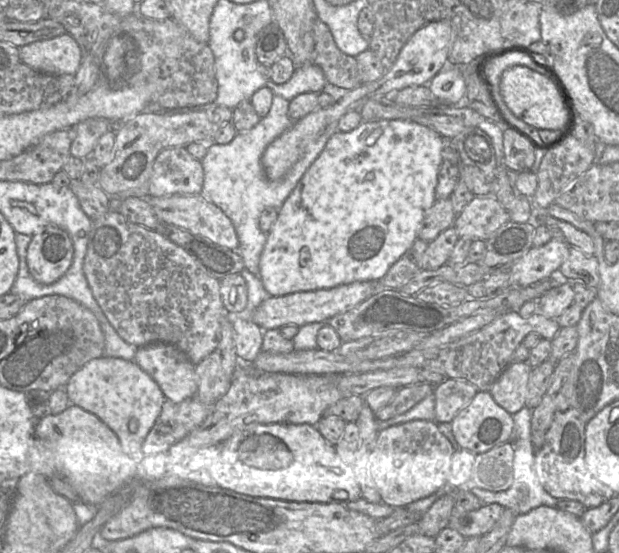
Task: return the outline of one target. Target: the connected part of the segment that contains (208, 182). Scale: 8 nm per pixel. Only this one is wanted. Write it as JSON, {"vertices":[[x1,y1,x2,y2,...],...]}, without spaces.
{"vertices":[[273,96,273,102,271,108,266,116,260,119,260,121,251,129,247,131,238,132,233,140,226,144,207,143,207,154,201,160,201,164,204,170,204,183,201,191,201,196,211,203,219,207,232,221,235,228,239,247,238,250,243,258,245,269,259,276,259,260,266,242,266,233,264,233,259,227,259,217,261,212,267,207,274,207,280,209,290,193,296,187,301,180,305,172,316,160,319,154,323,151,328,139,336,132,338,122,335,122,328,126,324,133,319,137,312,140,306,147,303,155,296,161,296,163,288,170,288,172,279,180,270,181,266,178,261,158,267,148,267,146,280,136,283,132,291,127,293,121,288,116,289,100,279,96]]}

